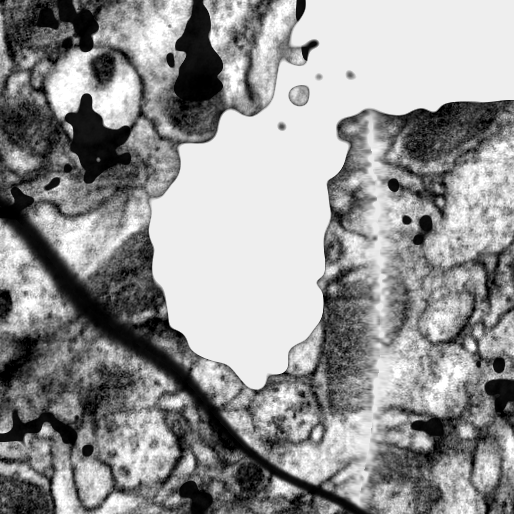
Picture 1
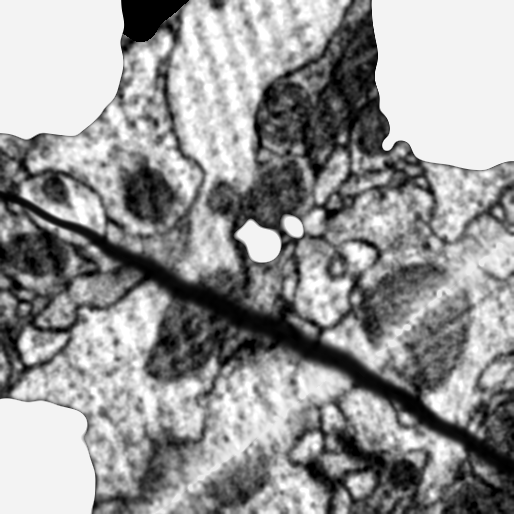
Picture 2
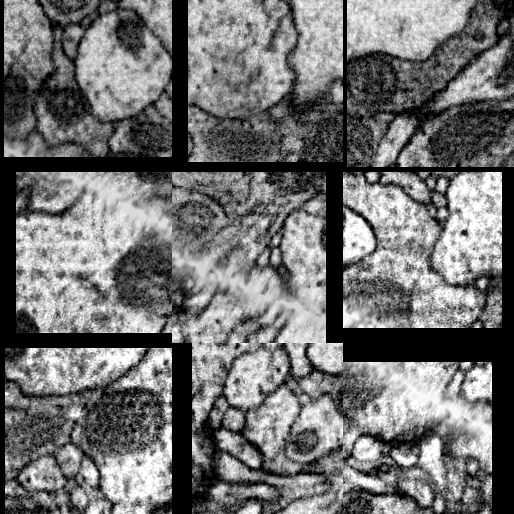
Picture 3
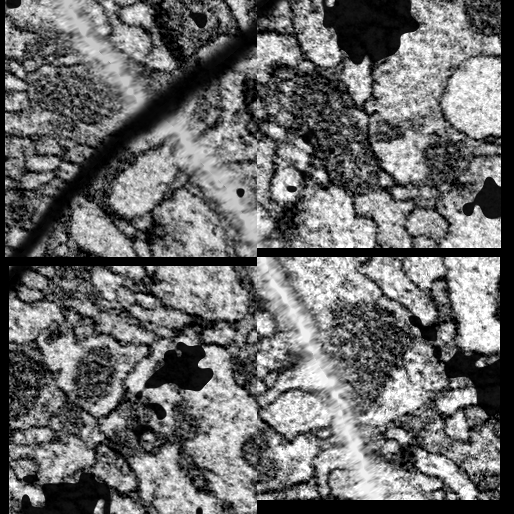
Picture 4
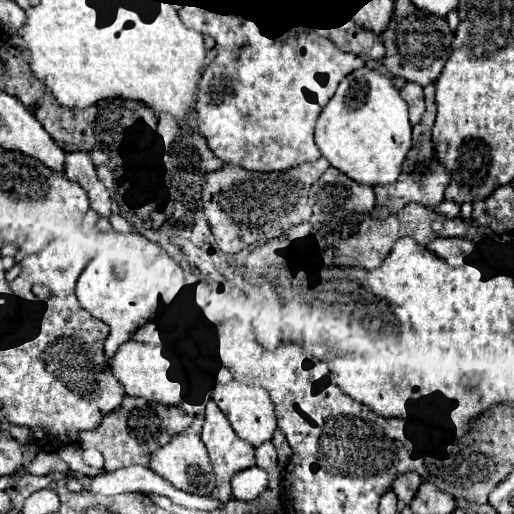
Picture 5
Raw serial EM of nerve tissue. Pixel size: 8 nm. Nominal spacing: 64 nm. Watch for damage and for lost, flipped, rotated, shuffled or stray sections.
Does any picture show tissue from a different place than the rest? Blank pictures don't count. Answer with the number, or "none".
4

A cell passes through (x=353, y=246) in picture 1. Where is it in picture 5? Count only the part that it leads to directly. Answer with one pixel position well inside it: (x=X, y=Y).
(x=121, y=288)

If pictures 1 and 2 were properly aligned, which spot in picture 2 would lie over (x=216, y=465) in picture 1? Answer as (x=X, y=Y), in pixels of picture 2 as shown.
(x=368, y=482)

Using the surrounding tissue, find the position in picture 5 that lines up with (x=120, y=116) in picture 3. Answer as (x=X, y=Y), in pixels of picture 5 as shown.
(x=367, y=175)

